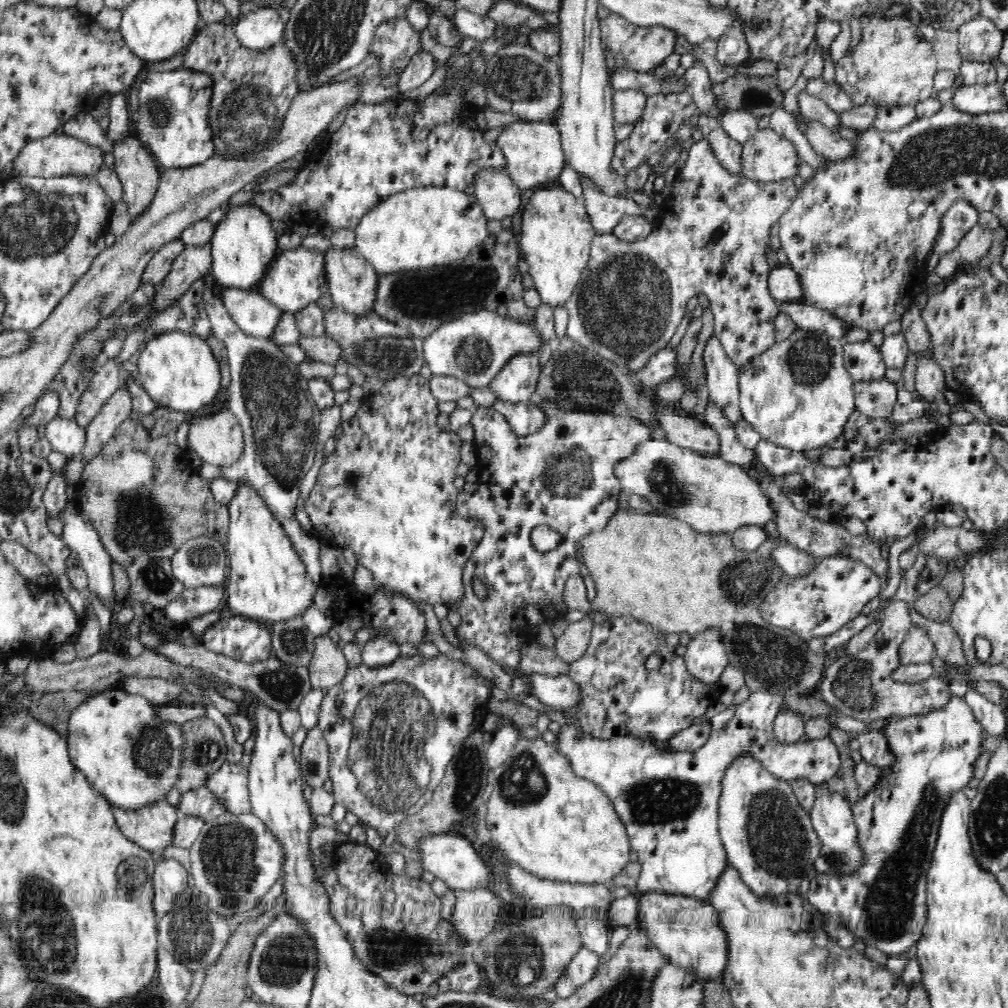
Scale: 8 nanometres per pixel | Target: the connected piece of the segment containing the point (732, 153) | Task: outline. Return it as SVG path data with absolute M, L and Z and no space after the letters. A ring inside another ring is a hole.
M713 125L708 140L716 158L722 166L733 175L741 175L742 172L742 145L728 136L728 133L720 126Z

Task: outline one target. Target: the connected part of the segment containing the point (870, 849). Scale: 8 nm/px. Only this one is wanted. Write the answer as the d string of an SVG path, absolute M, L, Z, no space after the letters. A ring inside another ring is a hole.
M955 697L951 701L951 704L944 711L937 711L931 713L926 717L909 717L900 719L898 717L890 717L886 720L886 724L882 726L882 731L886 731L887 738L889 738L890 747L893 752L897 754L896 766L890 770L887 774L883 774L880 784L876 784L874 790L870 790L864 798L860 798L856 804L852 804L853 814L855 815L855 822L858 828L858 839L864 847L864 864L862 868L852 874L852 876L844 876L844 878L836 878L835 876L819 876L817 875L813 879L810 879L809 891L806 894L806 900L816 907L821 913L825 915L836 916L839 922L848 929L856 938L866 944L866 946L872 946L880 949L882 952L886 952L889 957L899 956L902 953L907 952L922 936L923 928L927 920L927 872L931 863L935 842L937 839L938 829L940 828L940 820L942 818L942 810L947 803L947 798L952 791L956 789L962 789L973 778L975 765L979 756L985 752L985 748L982 743L986 740L983 732L981 731L980 723L976 723L972 710L962 697Z

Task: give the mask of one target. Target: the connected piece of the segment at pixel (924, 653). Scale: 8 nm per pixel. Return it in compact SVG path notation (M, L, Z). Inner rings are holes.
M914 626L907 632L899 653L904 665L929 663L935 656L934 645L928 633L923 628Z

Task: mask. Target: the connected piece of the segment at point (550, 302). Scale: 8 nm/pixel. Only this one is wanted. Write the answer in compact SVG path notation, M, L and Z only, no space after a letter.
M558 183L534 191L530 202L526 204L524 212L522 212L522 236L520 236L518 244L522 258L528 263L530 269L528 272L534 281L533 288L540 295L542 304L555 309L565 306L566 302L570 300L570 296L574 294L578 282L589 264L591 244L595 236L584 202L580 202L574 194L565 191Z

